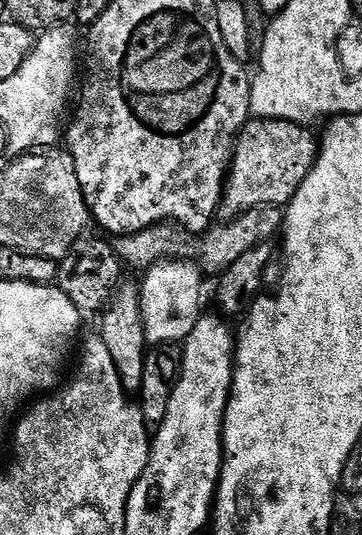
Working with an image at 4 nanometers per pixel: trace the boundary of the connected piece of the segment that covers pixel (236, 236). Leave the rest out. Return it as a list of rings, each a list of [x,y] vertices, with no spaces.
[[[273,205],[261,206],[227,222],[210,226],[209,230],[198,238],[174,224],[161,223],[135,234],[116,236],[111,246],[122,264],[139,270],[139,273],[149,270],[164,258],[186,258],[190,261],[195,260],[206,276],[217,277],[255,245],[270,242],[274,238],[273,235],[276,232],[278,234],[283,226],[282,208]]]

